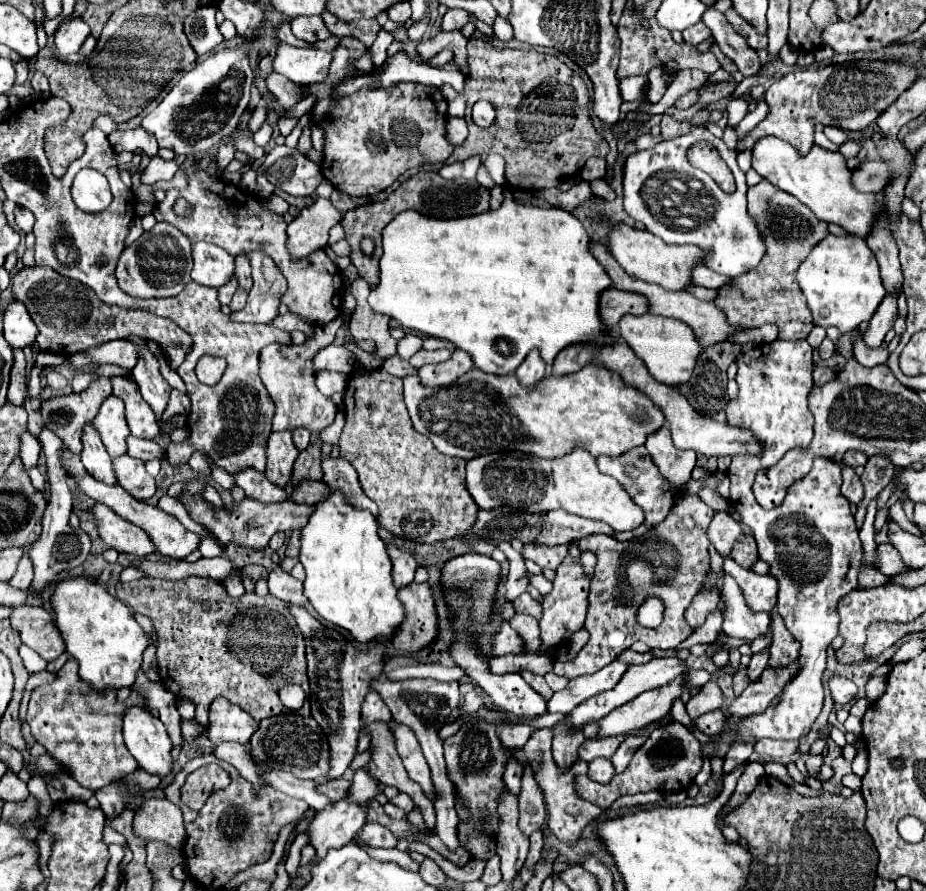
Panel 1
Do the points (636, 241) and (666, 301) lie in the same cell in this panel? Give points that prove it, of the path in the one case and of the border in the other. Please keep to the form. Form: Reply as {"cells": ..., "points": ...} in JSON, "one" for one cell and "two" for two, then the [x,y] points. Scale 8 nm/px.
{"cells":"two","points":[[613,257],[616,258],[620,267],[628,275],[636,277],[636,279],[661,285],[661,288],[669,289],[673,292],[680,292],[686,289]]}

